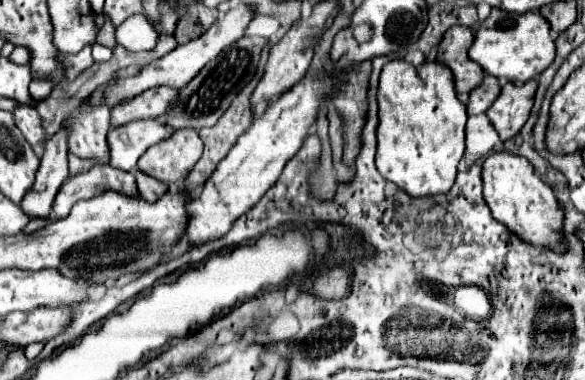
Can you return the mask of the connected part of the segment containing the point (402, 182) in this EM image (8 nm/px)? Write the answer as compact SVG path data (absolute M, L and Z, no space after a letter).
M392 59L384 65L378 85L378 153L376 167L384 179L396 183L412 197L438 195L446 193L456 177L458 161L464 153L464 135L466 135L466 105L458 99L454 89L454 75L440 61L424 61L414 67L406 59Z

